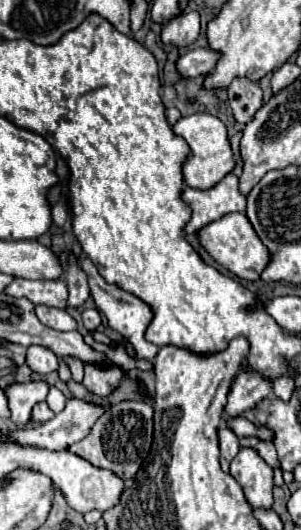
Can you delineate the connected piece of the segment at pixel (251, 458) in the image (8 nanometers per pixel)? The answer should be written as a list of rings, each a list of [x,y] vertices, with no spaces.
[[[242,447],[230,463],[230,475],[240,483],[252,507],[272,507],[272,467],[252,447]]]

